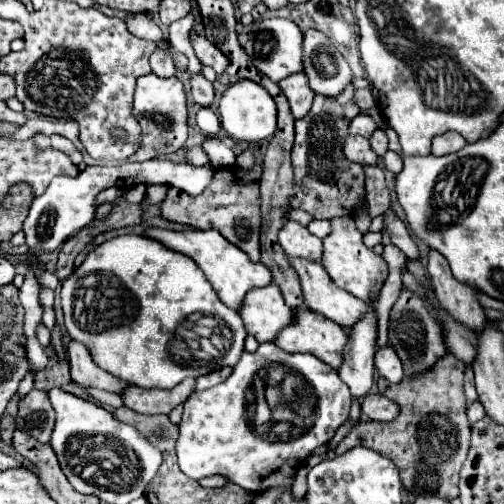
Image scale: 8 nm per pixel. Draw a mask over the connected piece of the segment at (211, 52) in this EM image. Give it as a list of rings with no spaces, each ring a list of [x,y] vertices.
[[[190,33],[190,41],[192,41],[192,47],[194,47],[200,63],[210,65],[218,75],[222,75],[228,65],[226,55],[222,55],[222,51],[212,41],[208,41],[206,37],[202,37],[198,33]]]

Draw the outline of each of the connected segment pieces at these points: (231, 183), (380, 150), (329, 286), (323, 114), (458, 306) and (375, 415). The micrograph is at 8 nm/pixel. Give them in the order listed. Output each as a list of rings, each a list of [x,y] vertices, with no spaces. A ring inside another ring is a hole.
[[[256,157],[256,167],[252,171],[242,171],[240,167],[228,167],[218,171],[218,181],[204,189],[204,193],[190,197],[180,189],[170,187],[166,199],[162,201],[162,217],[192,225],[196,229],[218,229],[232,245],[242,249],[250,261],[260,261],[260,191],[258,181],[262,175],[262,157]]]
[[[376,129],[374,135],[370,137],[370,145],[372,145],[372,149],[376,151],[376,155],[382,157],[382,155],[388,151],[388,137],[386,137],[386,133],[380,131],[380,129]]]
[[[294,257],[292,267],[300,277],[304,305],[308,309],[322,313],[324,317],[330,317],[334,323],[344,327],[354,325],[354,321],[358,321],[362,313],[366,313],[366,303],[350,295],[348,291],[336,287],[320,263]]]
[[[348,83],[338,97],[316,93],[310,113],[302,119],[296,119],[296,143],[292,149],[296,195],[290,199],[290,205],[308,211],[314,219],[352,215],[356,201],[366,193],[362,165],[348,161],[344,155],[348,123],[360,113],[360,107],[354,101],[354,93],[354,83]],[[302,185],[308,189],[308,193],[302,191]]]
[[[434,249],[428,251],[428,275],[440,305],[446,307],[456,321],[464,321],[464,325],[468,325],[472,331],[480,331],[486,315],[478,301],[478,287],[470,287],[468,283],[454,279],[446,257]]]
[[[366,395],[362,399],[362,413],[372,421],[392,421],[398,415],[398,405],[382,395]]]

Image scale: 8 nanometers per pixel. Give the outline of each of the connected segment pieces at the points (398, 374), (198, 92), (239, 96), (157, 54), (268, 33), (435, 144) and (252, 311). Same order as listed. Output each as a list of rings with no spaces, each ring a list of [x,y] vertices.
[[[392,345],[380,347],[376,353],[376,369],[382,377],[386,377],[390,383],[398,383],[404,377],[404,369],[402,369],[402,361],[398,359],[398,355],[394,353]]]
[[[204,75],[192,77],[192,97],[200,107],[210,107],[214,103],[214,85]]]
[[[248,79],[236,81],[224,91],[224,95],[220,99],[218,113],[220,113],[220,123],[226,129],[226,133],[238,141],[250,141],[250,143],[254,141],[256,143],[262,139],[270,139],[276,131],[276,103],[274,103],[274,99],[262,85],[248,81]]]
[[[156,49],[150,57],[150,65],[152,65],[152,73],[158,77],[174,77],[176,75],[176,67],[174,67],[170,51]]]
[[[258,19],[252,23],[248,39],[244,43],[244,49],[264,75],[268,75],[274,83],[278,83],[282,77],[288,77],[292,73],[302,71],[302,31],[294,21],[290,19]]]
[[[448,131],[444,135],[438,135],[432,139],[432,155],[448,155],[466,145],[466,139],[460,137],[456,131]]]
[[[276,283],[250,289],[238,313],[244,321],[246,331],[254,335],[258,343],[272,341],[278,329],[288,325],[294,315],[294,311],[284,303]]]

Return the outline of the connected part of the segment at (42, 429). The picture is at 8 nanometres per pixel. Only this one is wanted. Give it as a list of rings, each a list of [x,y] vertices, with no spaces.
[[[32,389],[26,397],[18,401],[18,413],[14,419],[14,427],[38,439],[40,443],[50,441],[50,433],[54,429],[54,409],[48,401],[46,391]]]

